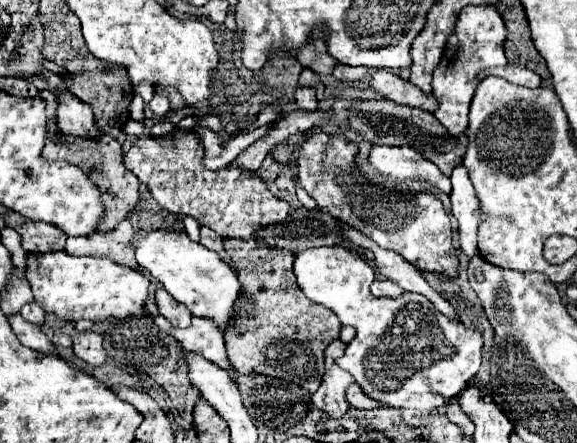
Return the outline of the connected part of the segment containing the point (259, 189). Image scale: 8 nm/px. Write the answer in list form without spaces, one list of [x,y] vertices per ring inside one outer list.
[[[174,130],[168,138],[152,138],[152,136],[138,138],[136,144],[124,154],[124,164],[126,164],[126,168],[130,168],[130,172],[134,172],[138,176],[140,182],[146,184],[152,198],[164,210],[178,214],[178,216],[182,216],[182,214],[192,216],[202,226],[212,228],[222,238],[250,240],[250,238],[254,238],[254,234],[258,234],[258,230],[262,230],[262,226],[270,226],[270,224],[286,220],[288,210],[290,210],[288,202],[276,198],[256,174],[242,174],[242,172],[238,172],[238,168],[222,168],[222,170],[214,170],[214,172],[204,170],[200,164],[202,152],[204,152],[202,144],[194,132]]]

